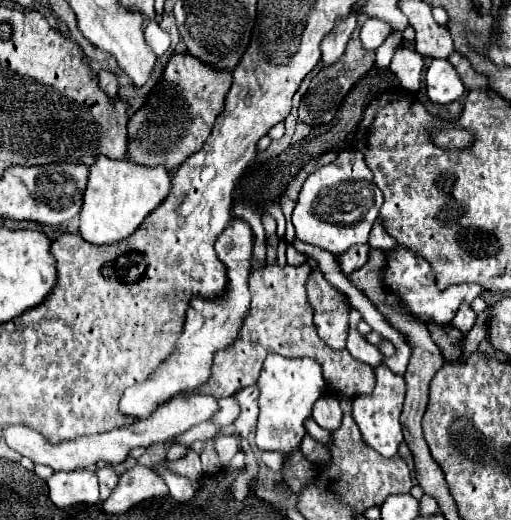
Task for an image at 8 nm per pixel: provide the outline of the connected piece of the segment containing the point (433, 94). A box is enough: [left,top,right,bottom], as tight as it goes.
[425,60,465,104]

